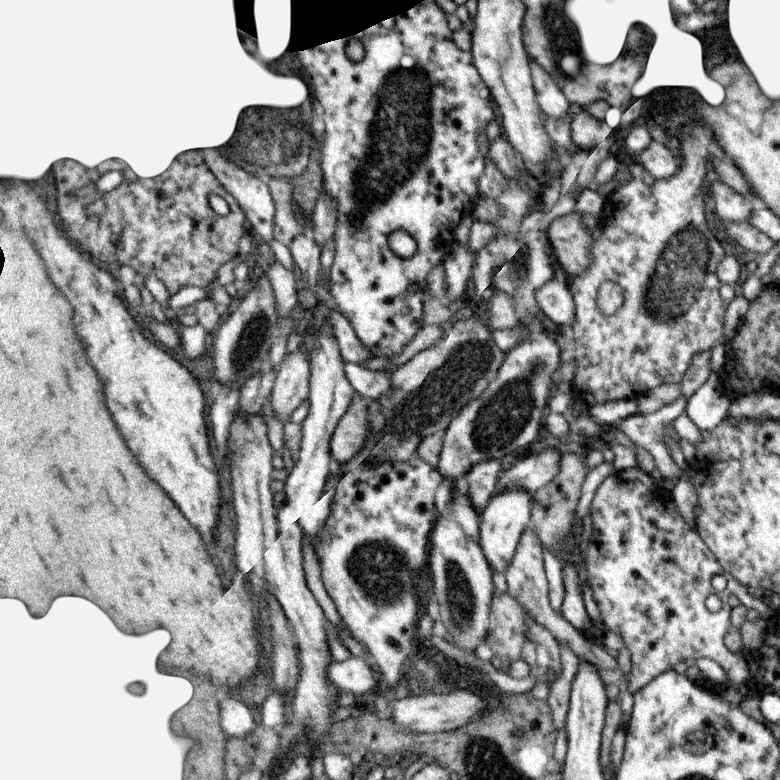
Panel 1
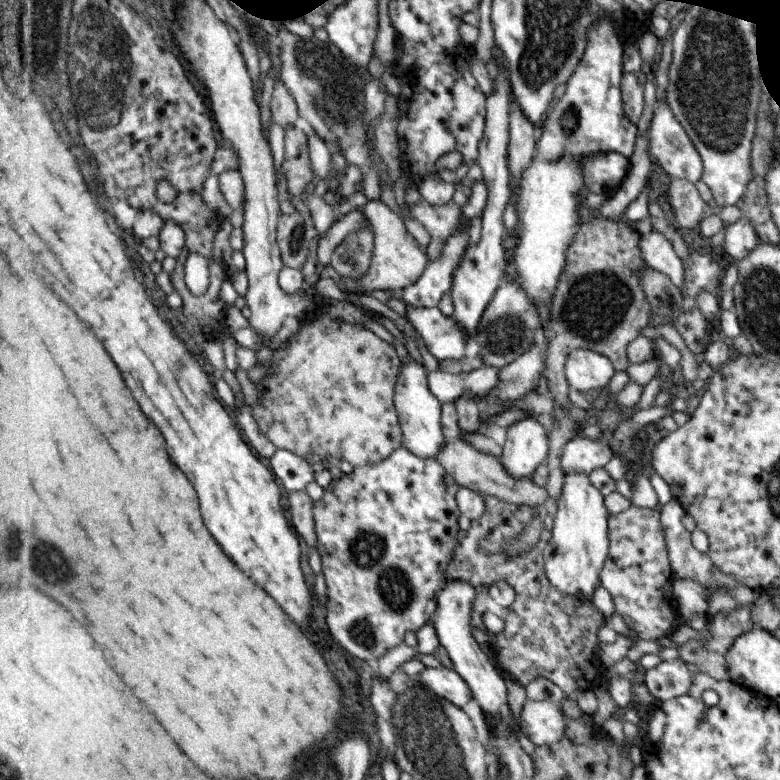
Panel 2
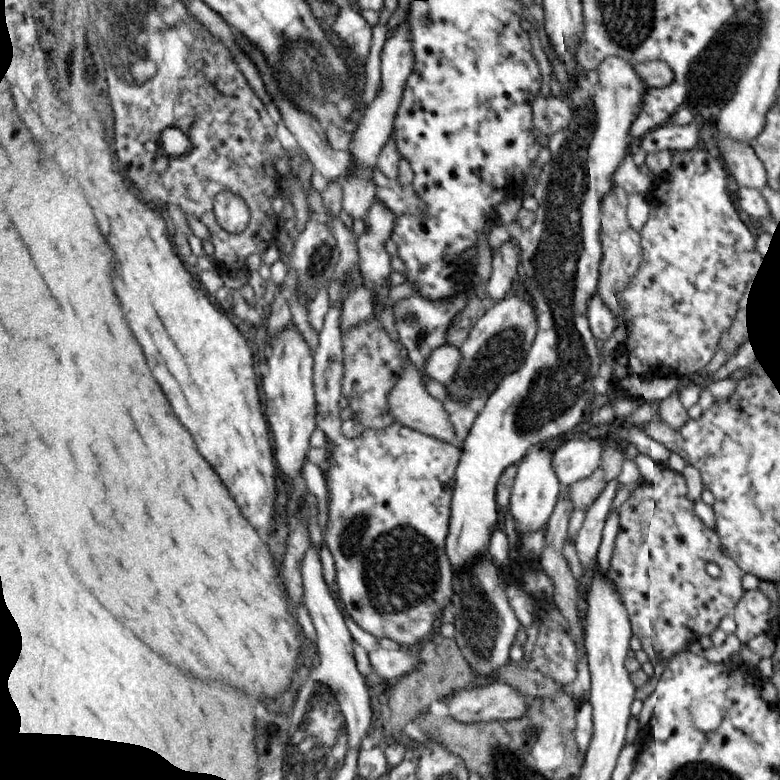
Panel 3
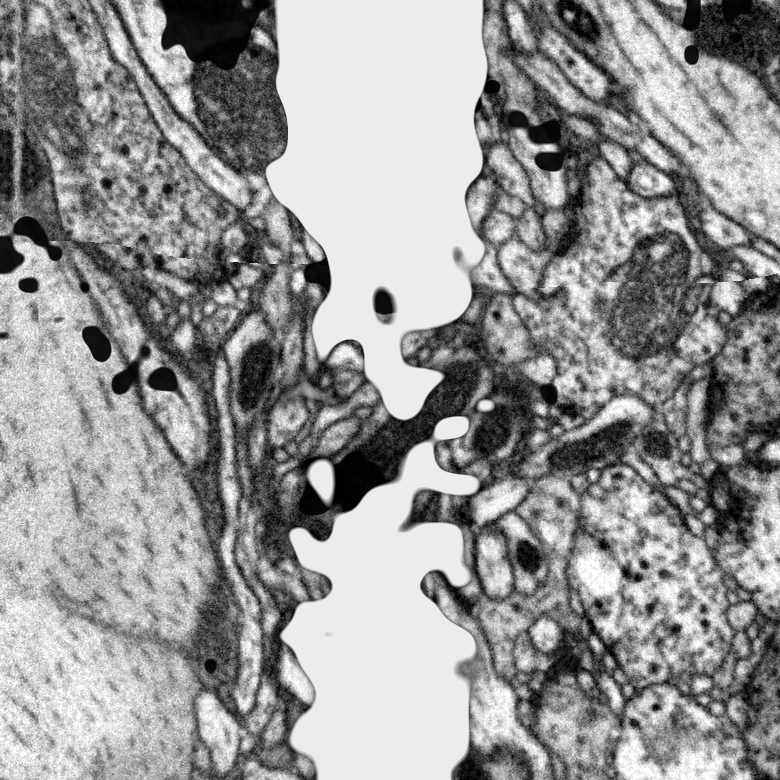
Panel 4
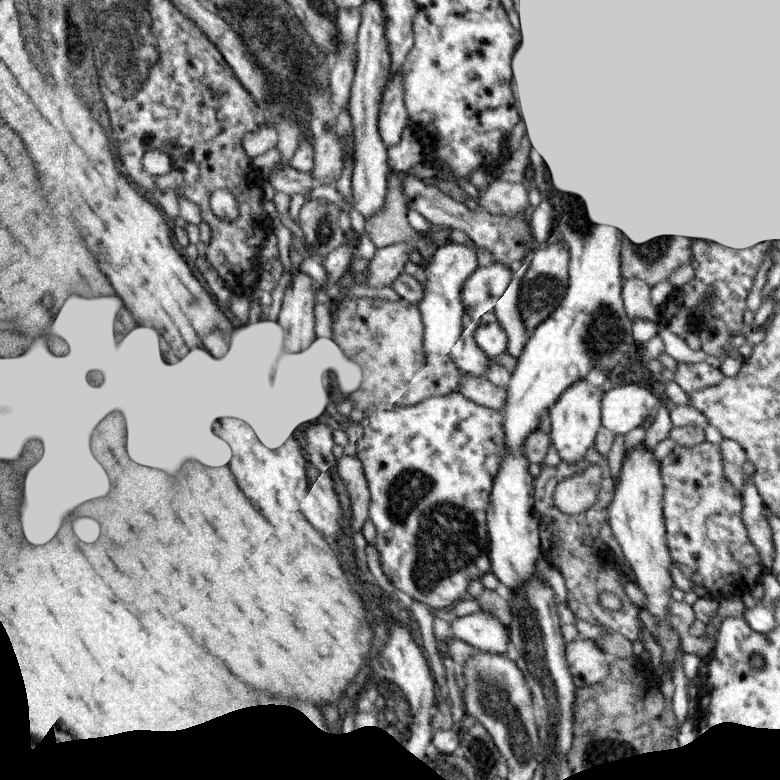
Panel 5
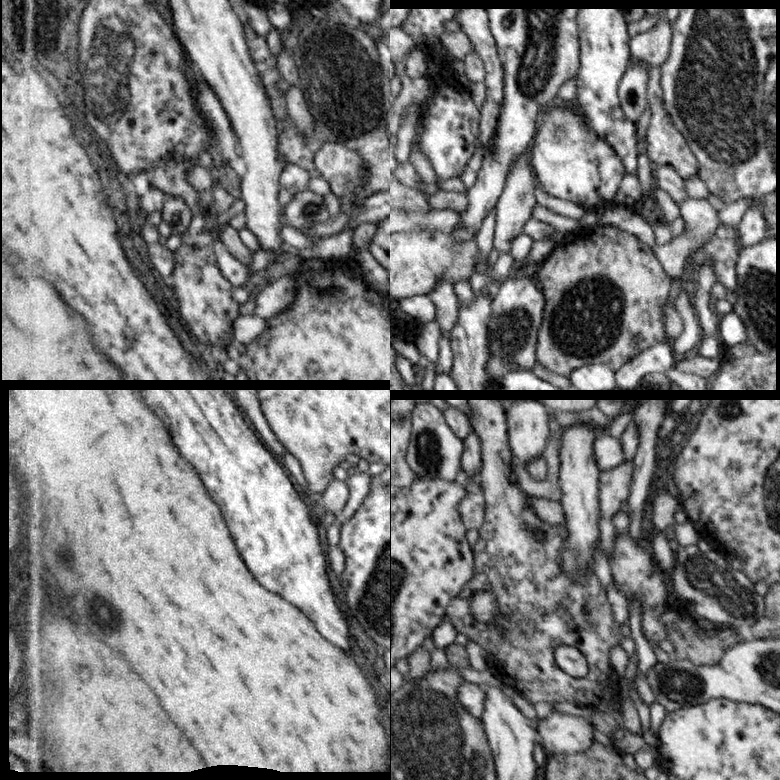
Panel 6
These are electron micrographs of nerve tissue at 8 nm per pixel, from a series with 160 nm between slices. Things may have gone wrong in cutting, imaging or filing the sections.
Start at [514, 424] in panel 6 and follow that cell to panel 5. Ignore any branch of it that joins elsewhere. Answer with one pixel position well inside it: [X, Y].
[576, 421]

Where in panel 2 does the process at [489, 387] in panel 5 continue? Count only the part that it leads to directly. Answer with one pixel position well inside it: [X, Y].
[485, 474]

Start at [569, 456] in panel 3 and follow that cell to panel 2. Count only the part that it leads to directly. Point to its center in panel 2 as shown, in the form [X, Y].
[582, 455]

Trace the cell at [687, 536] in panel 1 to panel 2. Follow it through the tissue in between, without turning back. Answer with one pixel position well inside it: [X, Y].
[639, 574]

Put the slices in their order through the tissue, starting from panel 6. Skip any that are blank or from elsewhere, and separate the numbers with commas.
6, 2, 5, 3, 1, 4

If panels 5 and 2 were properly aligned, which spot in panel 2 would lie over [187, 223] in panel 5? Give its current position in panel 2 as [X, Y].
[150, 253]

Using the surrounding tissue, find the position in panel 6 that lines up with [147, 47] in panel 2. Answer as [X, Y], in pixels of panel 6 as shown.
[149, 37]

